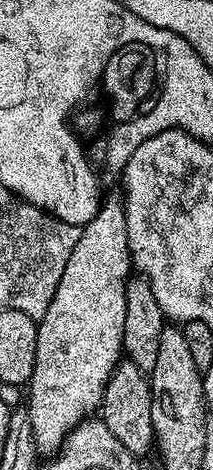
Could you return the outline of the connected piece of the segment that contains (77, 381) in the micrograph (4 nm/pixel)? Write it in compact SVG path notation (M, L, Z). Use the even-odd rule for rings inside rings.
M107 195L101 206L96 210L96 216L92 222L81 225L82 233L80 242L72 249L72 254L68 254L68 266L64 266L64 274L60 278L60 286L56 286L56 294L52 294L52 303L48 305L48 310L43 314L42 319L37 321L38 337L36 338L36 366L28 385L28 400L30 404L28 411L32 424L32 434L35 435L35 446L39 453L54 454L62 447L66 436L71 432L81 420L93 417L101 409L102 395L108 386L108 378L112 370L123 359L124 349L122 346L122 335L124 334L124 306L126 305L126 281L132 275L132 261L130 259L130 247L128 246L128 226L126 225L126 205L121 199Z

